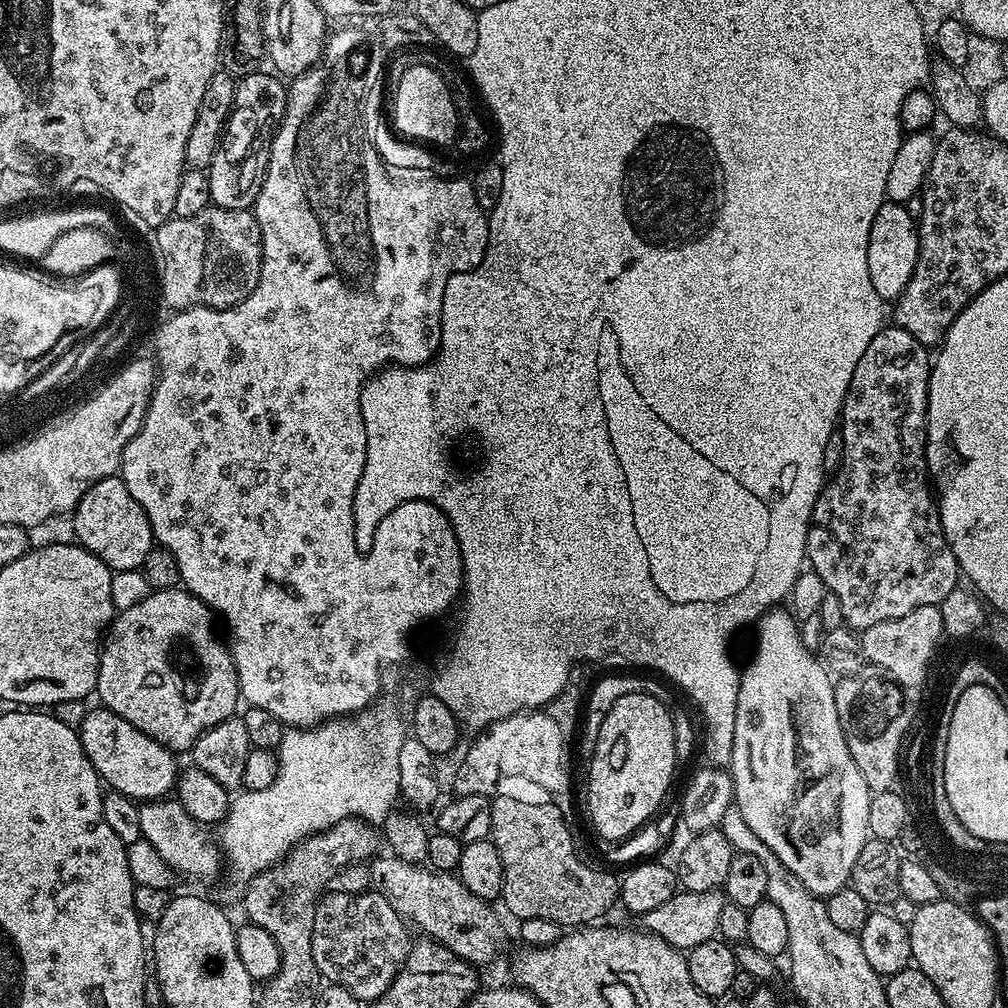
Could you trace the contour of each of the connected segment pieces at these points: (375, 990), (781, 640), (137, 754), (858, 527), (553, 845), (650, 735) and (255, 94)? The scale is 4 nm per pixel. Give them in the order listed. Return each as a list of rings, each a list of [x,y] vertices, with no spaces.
[[[375,890],[358,894],[335,891],[321,895],[316,905],[312,931],[314,966],[318,966],[328,984],[350,990],[361,1002],[377,1000],[388,991],[408,957],[410,939],[406,921]]]
[[[787,607],[769,608],[759,620],[755,621],[756,649],[752,652],[752,661],[743,665],[738,688],[738,718],[734,720],[734,750],[730,771],[732,785],[736,791],[734,808],[746,818],[746,826],[762,838],[762,842],[776,855],[778,862],[790,870],[816,896],[829,898],[835,892],[849,887],[854,870],[854,862],[858,862],[858,854],[862,854],[862,846],[867,844],[870,837],[868,823],[870,822],[870,802],[873,793],[866,786],[866,778],[862,778],[862,770],[858,770],[858,762],[850,754],[850,746],[846,746],[846,738],[842,734],[842,726],[838,722],[838,706],[834,706],[834,680],[827,667],[818,659],[817,653],[804,645],[800,637],[797,621]]]
[[[96,706],[88,711],[78,731],[86,758],[90,758],[101,781],[113,793],[125,795],[135,802],[147,802],[163,800],[175,789],[177,757],[166,746],[154,742],[154,738],[142,734],[142,730],[130,726],[126,718],[114,714],[109,708]]]
[[[884,326],[874,342],[866,346],[866,354],[858,358],[858,366],[854,366],[854,378],[850,378],[850,386],[846,390],[844,399],[844,411],[842,413],[842,439],[844,441],[844,457],[840,463],[840,469],[825,483],[820,491],[818,502],[814,502],[812,521],[808,527],[808,555],[807,563],[811,571],[818,574],[818,578],[824,583],[825,589],[833,592],[842,602],[842,618],[845,625],[853,630],[863,630],[874,626],[878,622],[886,622],[890,618],[902,618],[904,614],[910,614],[912,610],[918,610],[918,606],[939,605],[958,588],[958,582],[962,573],[956,565],[954,550],[946,542],[946,534],[942,530],[940,521],[940,509],[937,497],[934,495],[933,485],[930,483],[928,460],[924,456],[924,445],[928,438],[928,374],[930,371],[930,352],[914,334],[895,326]]]
[[[500,794],[492,800],[490,822],[492,831],[490,839],[498,850],[498,858],[502,858],[502,874],[504,875],[504,890],[502,904],[508,907],[508,912],[516,916],[517,921],[526,918],[546,918],[561,926],[588,926],[599,916],[604,916],[620,899],[620,880],[600,868],[591,868],[582,857],[576,853],[576,844],[572,841],[572,832],[568,829],[569,817],[558,810],[550,802],[535,804],[532,800],[515,800],[512,796]]]
[[[631,692],[626,694],[626,698],[618,698],[618,702],[610,706],[610,714],[606,714],[602,721],[602,730],[598,730],[598,746],[594,746],[594,754],[587,761],[586,768],[588,816],[592,819],[593,830],[604,840],[623,842],[639,832],[661,811],[660,803],[672,788],[672,779],[676,776],[676,724],[668,713],[668,706],[650,694]]]
[[[257,70],[236,81],[236,104],[228,115],[224,137],[207,168],[210,198],[217,208],[226,210],[251,209],[255,205],[264,171],[268,168],[268,146],[274,129],[288,111],[288,89],[285,81],[271,71]]]

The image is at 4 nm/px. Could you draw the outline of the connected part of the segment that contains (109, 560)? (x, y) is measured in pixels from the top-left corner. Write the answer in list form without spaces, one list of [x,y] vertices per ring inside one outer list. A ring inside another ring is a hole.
[[[119,475],[107,476],[104,480],[94,484],[90,490],[86,490],[86,494],[71,513],[70,519],[72,519],[72,528],[76,531],[75,539],[80,547],[98,557],[113,572],[134,570],[135,568],[143,569],[146,554],[150,554],[150,550],[154,547],[150,522],[146,518],[142,506],[138,506],[138,502],[134,502],[134,494],[130,494],[130,490],[126,490],[124,481],[120,479]]]

